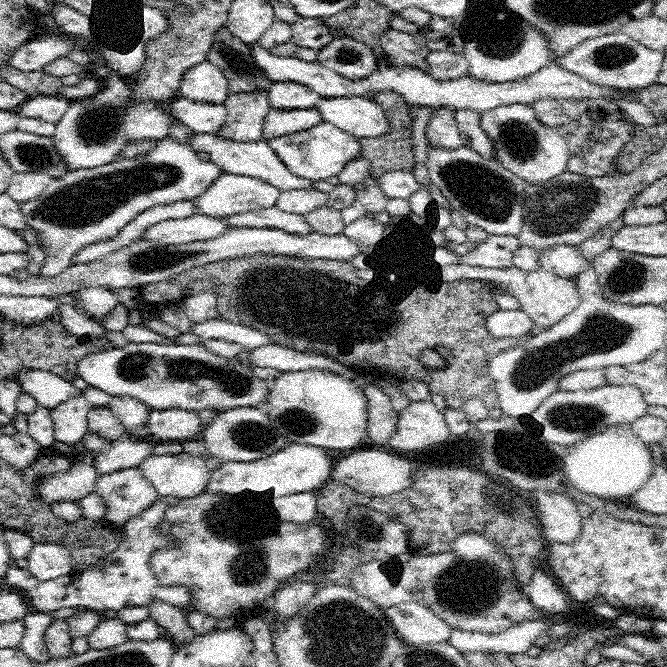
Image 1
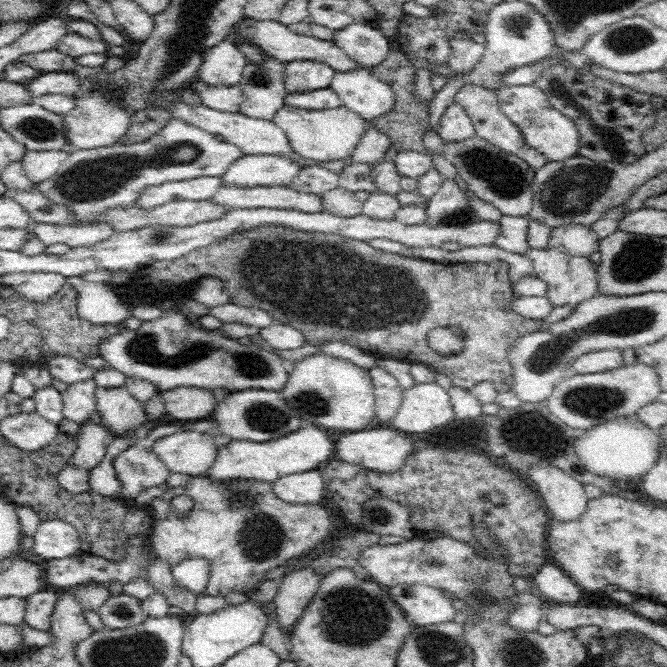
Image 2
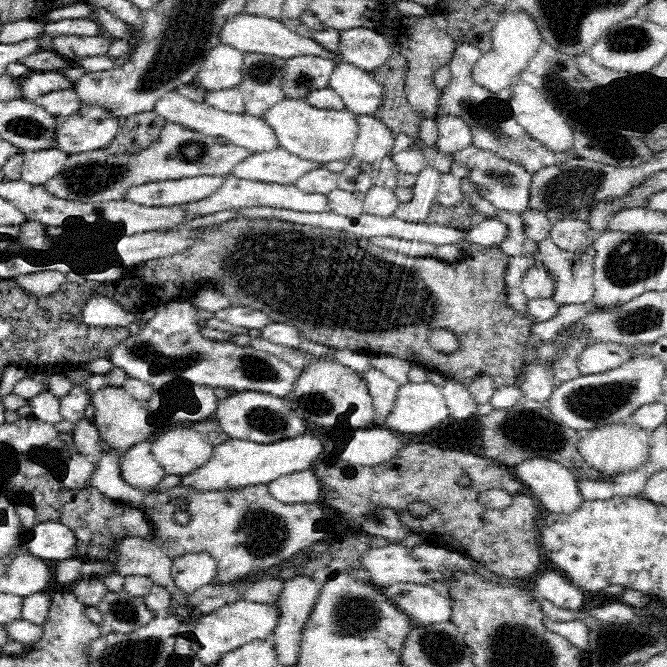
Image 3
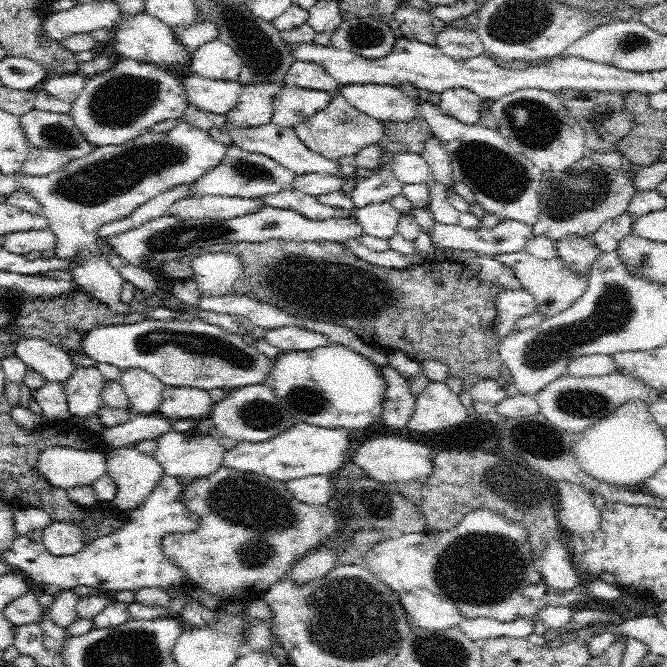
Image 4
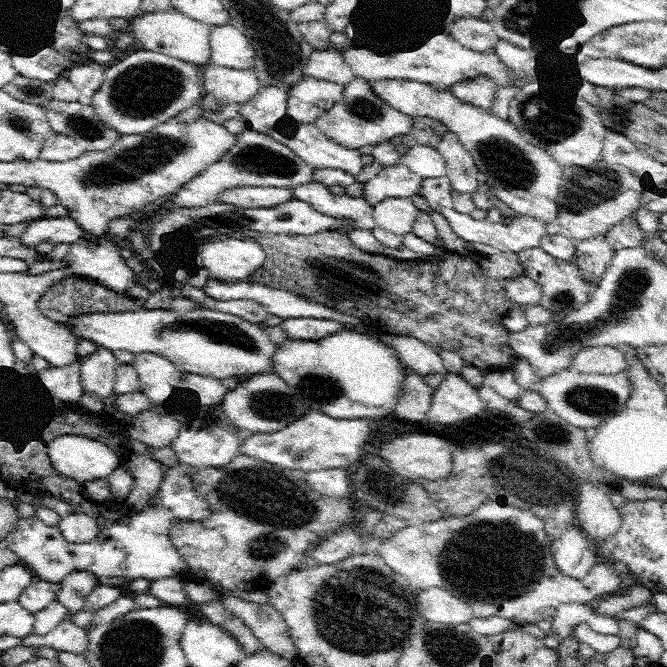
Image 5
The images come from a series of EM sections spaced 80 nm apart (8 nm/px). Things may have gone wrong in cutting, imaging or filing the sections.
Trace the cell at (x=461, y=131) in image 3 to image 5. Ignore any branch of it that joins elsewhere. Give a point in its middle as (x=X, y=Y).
(x=480, y=91)

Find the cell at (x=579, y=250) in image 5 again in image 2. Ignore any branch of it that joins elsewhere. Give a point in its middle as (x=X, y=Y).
(x=572, y=240)

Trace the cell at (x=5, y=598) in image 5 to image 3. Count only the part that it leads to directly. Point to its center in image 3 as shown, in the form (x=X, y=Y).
(x=27, y=575)

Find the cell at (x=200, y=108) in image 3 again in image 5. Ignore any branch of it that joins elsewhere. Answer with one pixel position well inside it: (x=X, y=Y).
(x=307, y=141)

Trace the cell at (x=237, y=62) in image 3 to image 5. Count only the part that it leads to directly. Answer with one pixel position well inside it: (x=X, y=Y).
(x=228, y=49)

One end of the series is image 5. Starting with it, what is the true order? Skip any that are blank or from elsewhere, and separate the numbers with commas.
5, 4, 1, 2, 3

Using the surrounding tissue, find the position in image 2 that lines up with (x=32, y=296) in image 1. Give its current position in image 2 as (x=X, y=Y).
(x=45, y=273)

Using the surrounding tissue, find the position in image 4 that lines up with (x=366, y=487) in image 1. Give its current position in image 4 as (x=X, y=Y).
(x=377, y=468)

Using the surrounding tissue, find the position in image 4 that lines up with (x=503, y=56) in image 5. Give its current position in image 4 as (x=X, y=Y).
(x=486, y=63)

